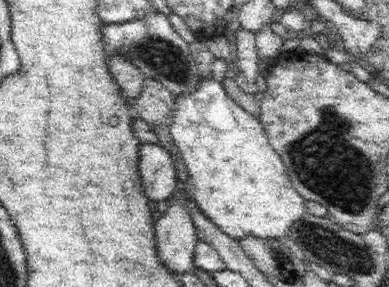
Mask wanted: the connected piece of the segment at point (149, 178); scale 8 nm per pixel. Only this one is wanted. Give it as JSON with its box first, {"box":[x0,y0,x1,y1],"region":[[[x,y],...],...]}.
{"box":[141,144,177,201],"region":[[[141,144],[141,178],[150,200],[163,201],[171,196],[177,178],[169,151],[161,145]]]}

